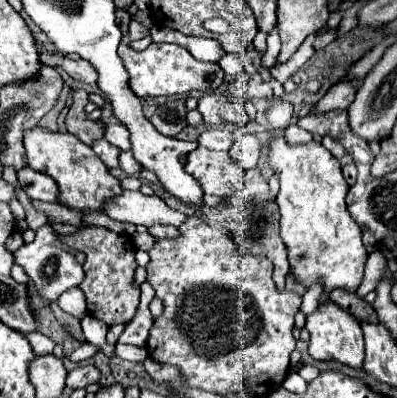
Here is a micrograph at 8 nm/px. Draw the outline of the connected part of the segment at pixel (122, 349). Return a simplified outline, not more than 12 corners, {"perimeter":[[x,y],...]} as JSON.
{"perimeter":[[117,343],[119,358],[131,362],[143,362],[147,352],[143,348]]}

